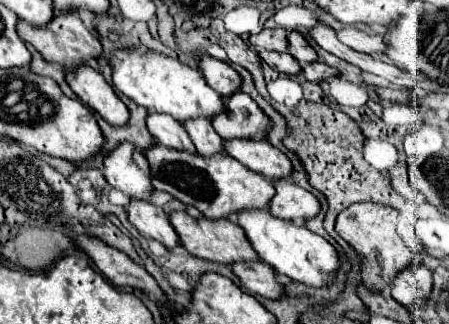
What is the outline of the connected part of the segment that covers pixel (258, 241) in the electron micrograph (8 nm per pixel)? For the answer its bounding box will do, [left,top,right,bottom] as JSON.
[238,209,338,287]

